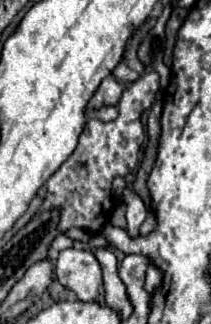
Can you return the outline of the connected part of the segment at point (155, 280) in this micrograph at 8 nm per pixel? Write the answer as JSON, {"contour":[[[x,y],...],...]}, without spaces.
{"contour":[[[149,266],[149,268],[147,268],[145,290],[147,290],[149,294],[153,294],[157,288],[161,288],[161,280],[163,280],[163,276],[161,276],[161,270],[159,270],[157,266]]]}

